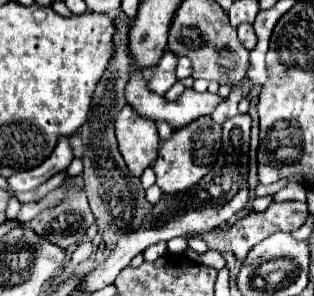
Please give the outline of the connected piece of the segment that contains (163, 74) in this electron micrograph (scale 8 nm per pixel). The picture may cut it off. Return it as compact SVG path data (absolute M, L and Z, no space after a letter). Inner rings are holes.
M165 50L161 64L157 64L157 72L153 74L153 78L149 82L149 90L153 90L159 96L165 96L165 92L177 82L175 68L177 68L177 56L173 56L173 52Z

